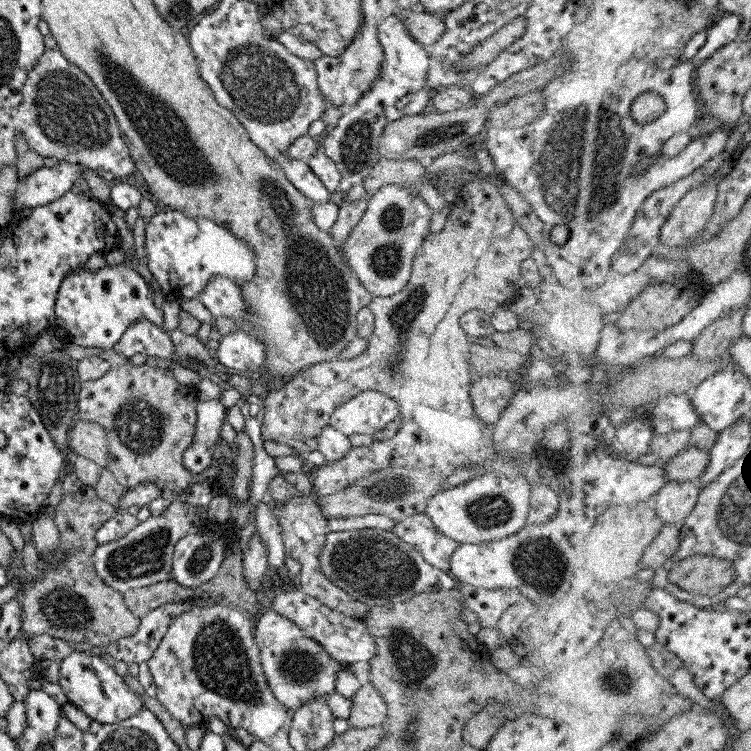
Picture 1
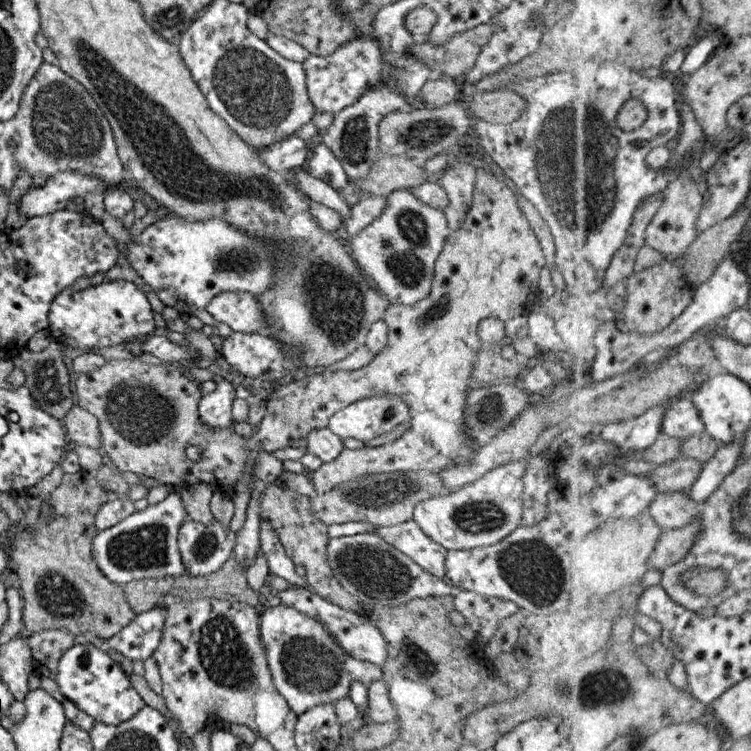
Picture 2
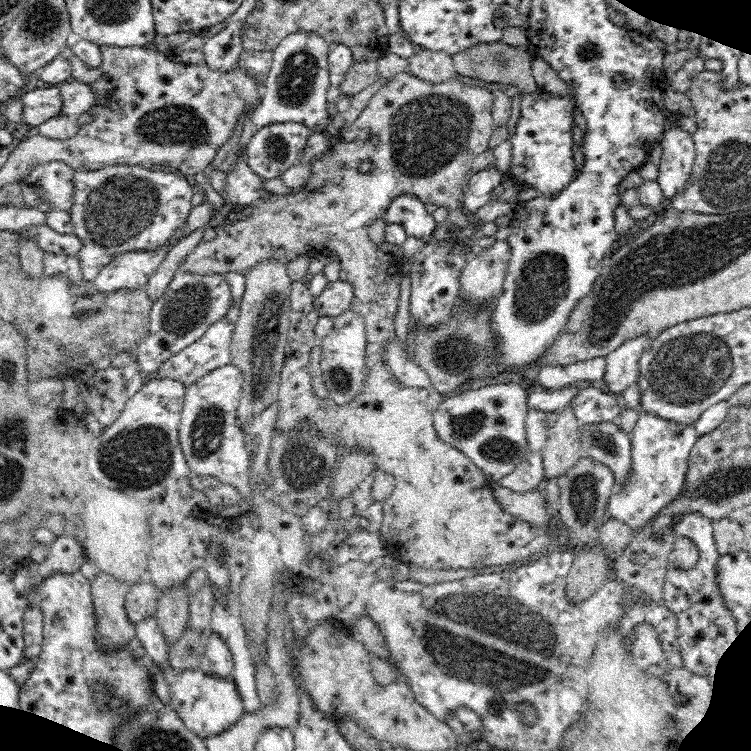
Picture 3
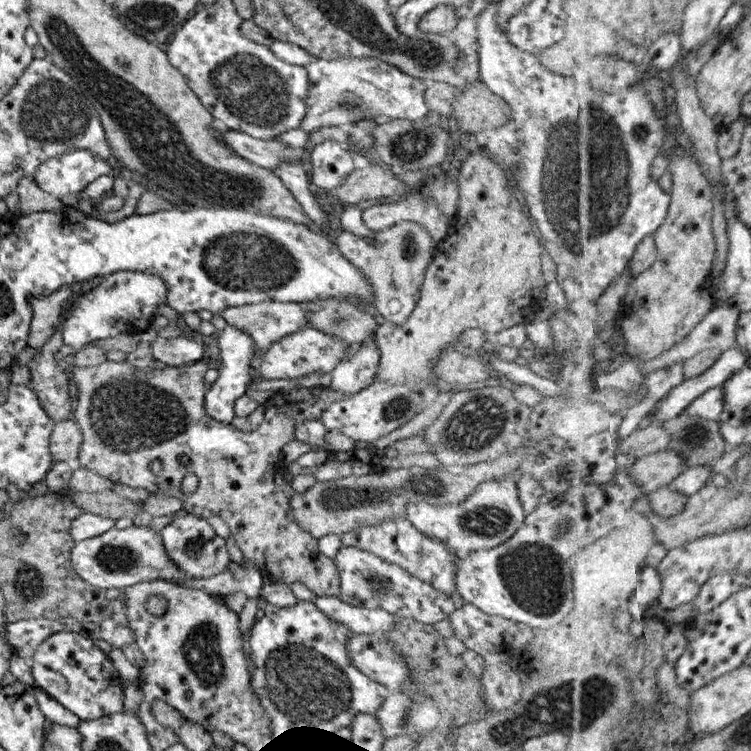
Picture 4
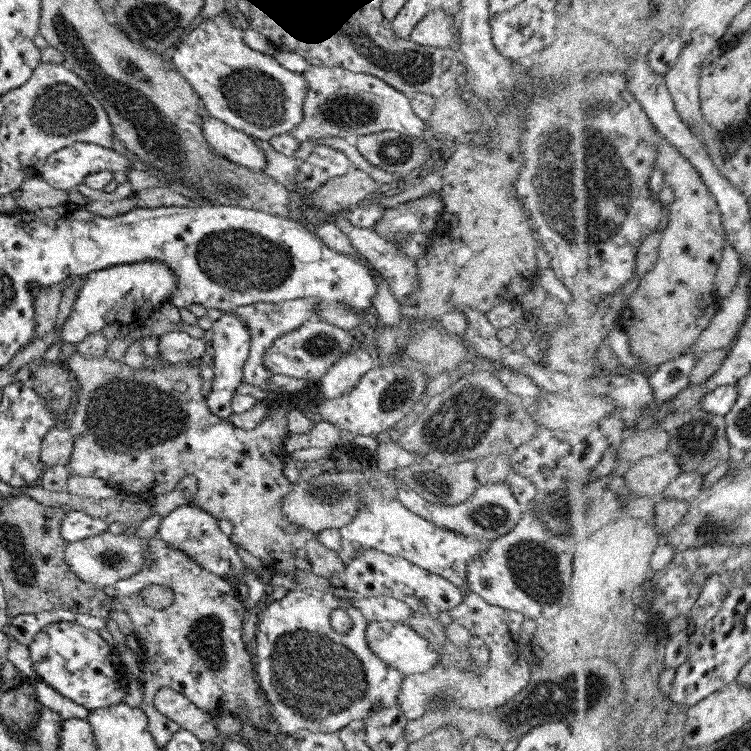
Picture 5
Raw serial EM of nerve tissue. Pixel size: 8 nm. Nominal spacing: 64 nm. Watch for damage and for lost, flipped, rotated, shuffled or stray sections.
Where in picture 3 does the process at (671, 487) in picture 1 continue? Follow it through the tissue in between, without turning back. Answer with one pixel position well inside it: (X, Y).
(140, 602)

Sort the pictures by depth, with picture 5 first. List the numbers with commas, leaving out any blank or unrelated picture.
5, 4, 3, 2, 1

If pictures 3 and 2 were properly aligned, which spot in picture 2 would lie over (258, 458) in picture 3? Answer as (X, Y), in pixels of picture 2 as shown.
(487, 460)

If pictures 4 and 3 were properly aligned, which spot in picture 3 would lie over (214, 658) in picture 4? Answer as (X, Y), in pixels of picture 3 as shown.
(172, 131)

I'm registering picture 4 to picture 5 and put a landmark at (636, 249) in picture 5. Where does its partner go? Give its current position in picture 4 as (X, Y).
(635, 243)

